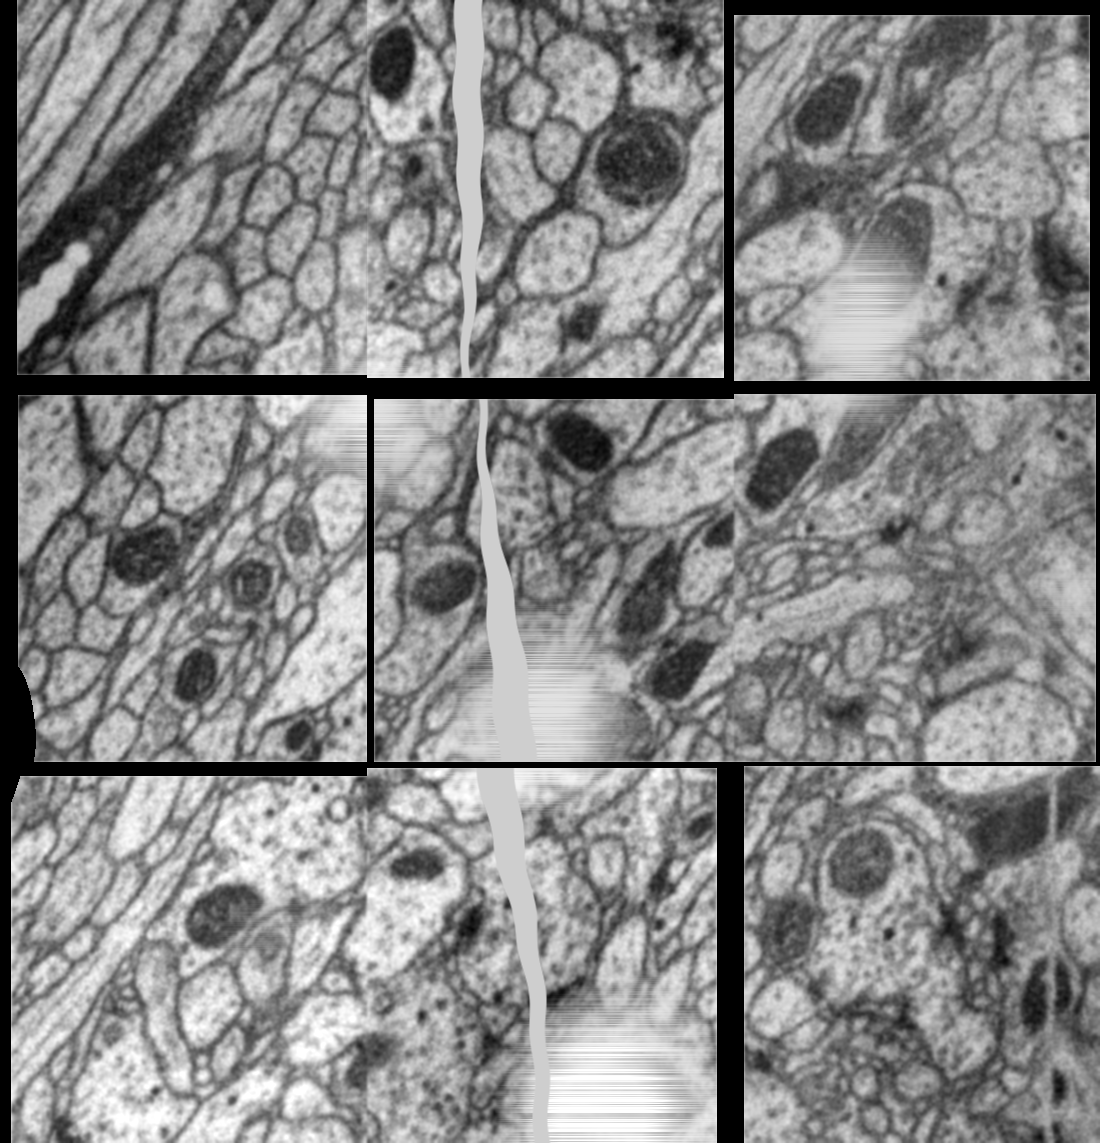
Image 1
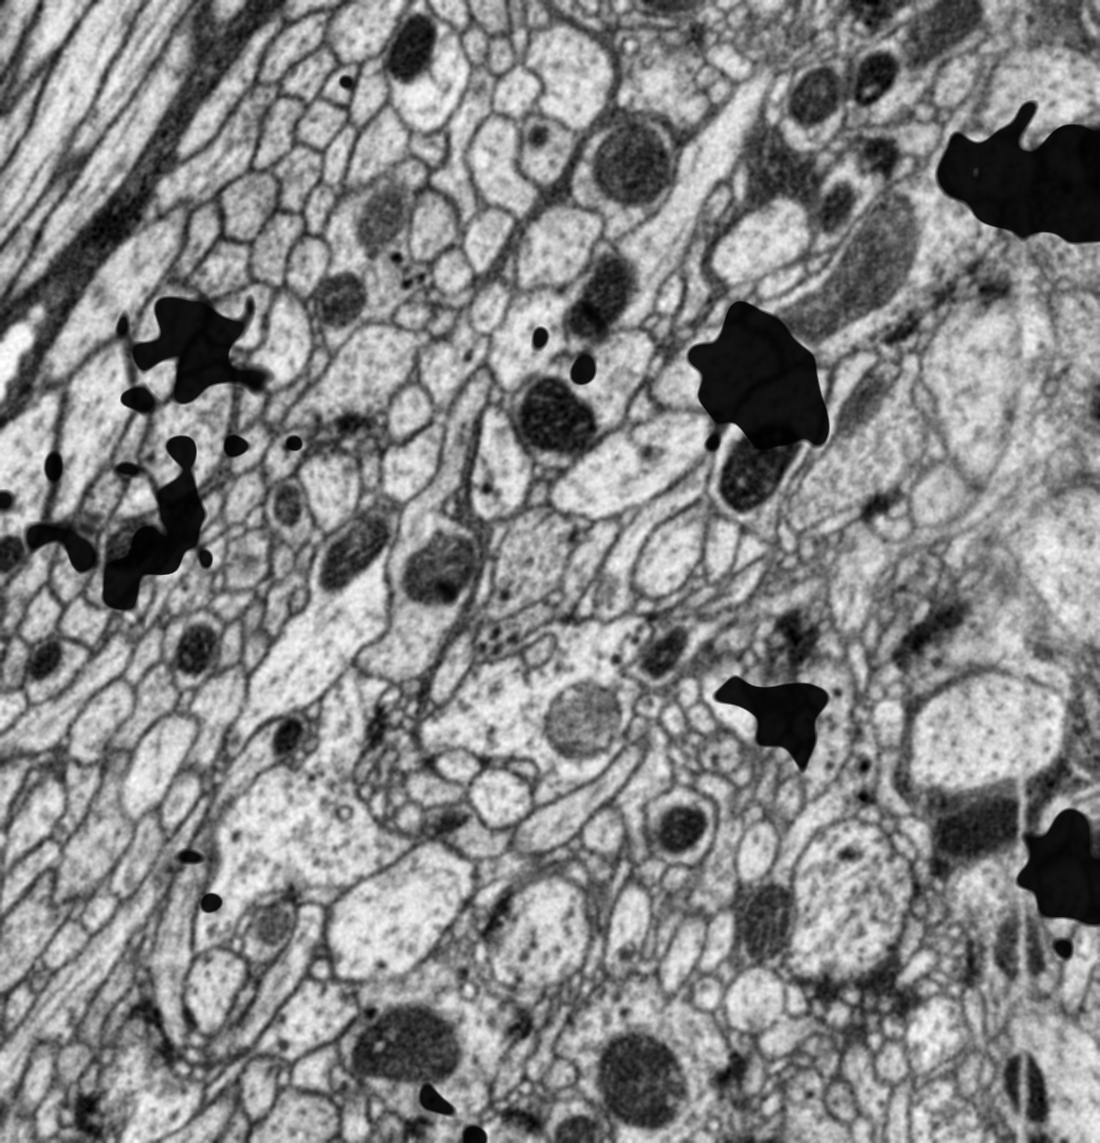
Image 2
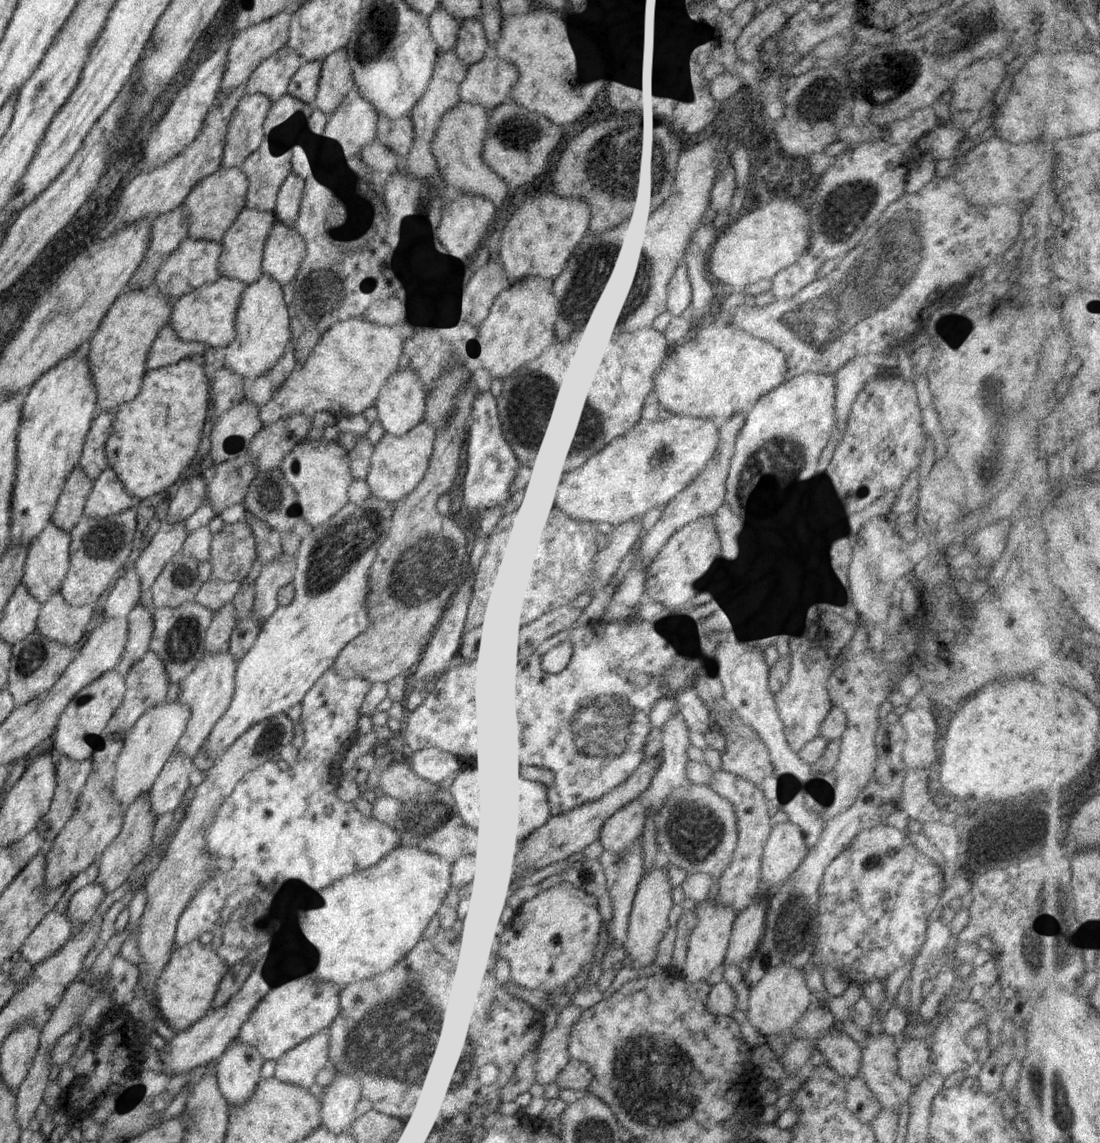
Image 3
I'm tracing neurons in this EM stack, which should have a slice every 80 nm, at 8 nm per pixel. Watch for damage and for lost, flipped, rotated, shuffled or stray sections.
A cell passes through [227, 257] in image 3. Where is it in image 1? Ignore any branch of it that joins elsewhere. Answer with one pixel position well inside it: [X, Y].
[295, 231]

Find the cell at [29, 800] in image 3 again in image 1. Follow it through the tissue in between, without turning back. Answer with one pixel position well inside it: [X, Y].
[21, 857]

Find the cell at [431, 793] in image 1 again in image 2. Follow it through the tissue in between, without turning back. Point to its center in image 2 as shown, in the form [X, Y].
[425, 788]

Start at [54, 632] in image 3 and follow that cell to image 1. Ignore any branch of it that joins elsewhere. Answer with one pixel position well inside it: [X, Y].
[98, 632]

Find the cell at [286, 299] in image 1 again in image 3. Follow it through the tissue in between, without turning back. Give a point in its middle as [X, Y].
[205, 316]

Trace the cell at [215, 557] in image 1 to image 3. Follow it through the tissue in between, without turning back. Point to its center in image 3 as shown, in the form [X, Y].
[234, 477]

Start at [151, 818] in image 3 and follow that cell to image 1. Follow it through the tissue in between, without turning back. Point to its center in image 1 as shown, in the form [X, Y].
[129, 876]

